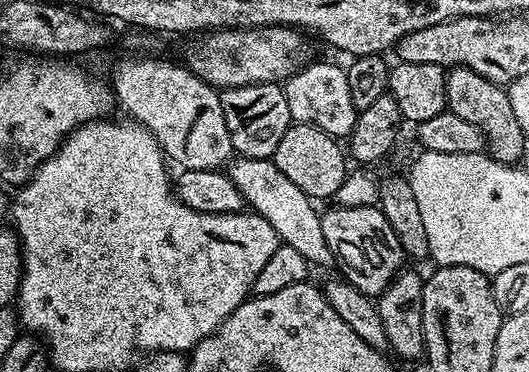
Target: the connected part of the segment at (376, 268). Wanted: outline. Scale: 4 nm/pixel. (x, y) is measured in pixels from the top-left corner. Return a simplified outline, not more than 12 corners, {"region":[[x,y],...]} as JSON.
{"region":[[378,206],[328,207],[338,274],[377,297],[405,267]]}

